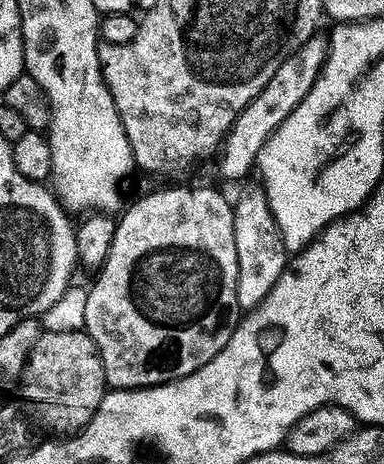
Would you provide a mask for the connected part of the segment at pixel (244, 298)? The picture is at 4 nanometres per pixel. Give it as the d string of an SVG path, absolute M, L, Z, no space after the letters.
M260 185L246 188L236 199L233 226L236 234L238 263L237 301L241 312L253 312L262 305L272 287L289 268L290 252L280 235L279 225L272 215L266 190Z

